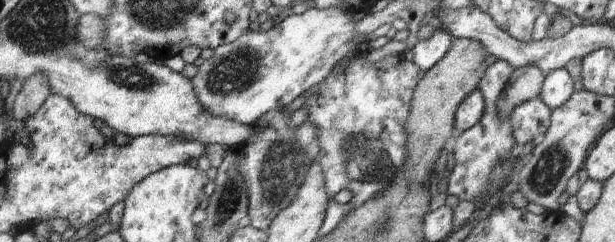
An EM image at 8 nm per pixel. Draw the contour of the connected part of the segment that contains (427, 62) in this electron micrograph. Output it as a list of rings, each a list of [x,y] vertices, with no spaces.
[[[437,26],[430,38],[418,40],[412,48],[413,62],[427,72],[433,68],[451,48],[454,37],[445,29]]]

